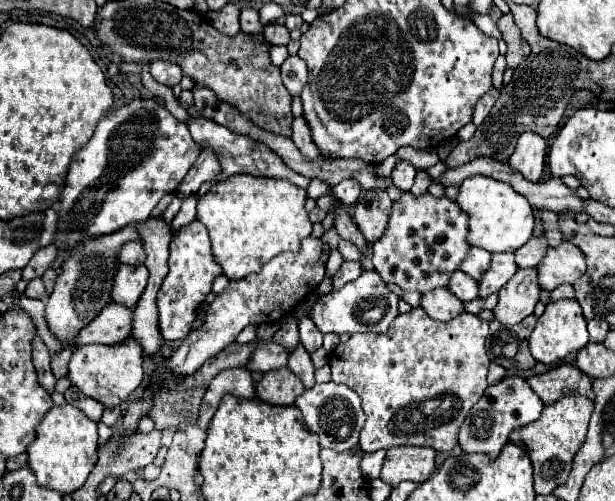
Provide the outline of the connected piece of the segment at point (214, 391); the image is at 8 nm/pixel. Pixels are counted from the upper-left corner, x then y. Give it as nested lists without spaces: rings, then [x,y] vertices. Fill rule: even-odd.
[[[245,367],[227,369],[227,371],[221,371],[209,383],[207,393],[203,397],[203,403],[201,403],[201,409],[199,409],[199,419],[197,419],[197,425],[203,431],[207,431],[221,397],[227,395],[227,393],[243,397],[243,399],[253,399],[255,397],[255,387],[253,387],[253,381],[251,381],[251,371],[247,371]]]

